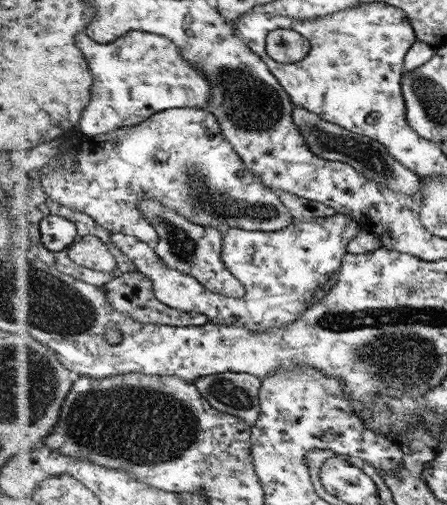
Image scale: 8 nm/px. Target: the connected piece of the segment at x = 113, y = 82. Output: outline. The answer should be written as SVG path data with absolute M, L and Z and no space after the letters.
M132 33L129 35L128 39L115 41L113 46L106 46L100 42L95 42L95 39L89 39L85 34L77 35L77 44L83 49L86 54L88 61L90 62L92 71L94 72L94 85L93 85L93 100L91 104L87 105L85 112L83 113L83 122L80 122L80 129L82 135L97 136L100 134L105 134L108 132L113 132L115 129L121 129L127 127L133 127L141 125L143 122L149 121L154 114L169 110L169 109L179 109L185 107L197 107L197 106L207 106L212 102L213 98L213 85L211 79L191 61L186 59L186 56L182 53L182 48L169 37L153 34L153 33Z

